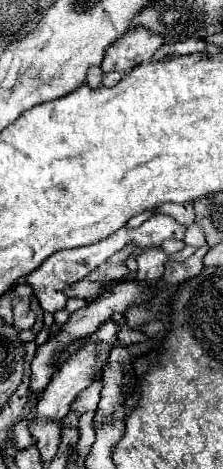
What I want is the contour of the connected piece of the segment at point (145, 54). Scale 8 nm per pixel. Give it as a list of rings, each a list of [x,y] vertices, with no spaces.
[[[142,26],[128,28],[122,38],[118,38],[116,42],[110,44],[110,48],[106,48],[106,56],[102,60],[102,72],[110,70],[126,72],[132,66],[148,62],[162,44],[164,38],[160,40],[158,34]]]

